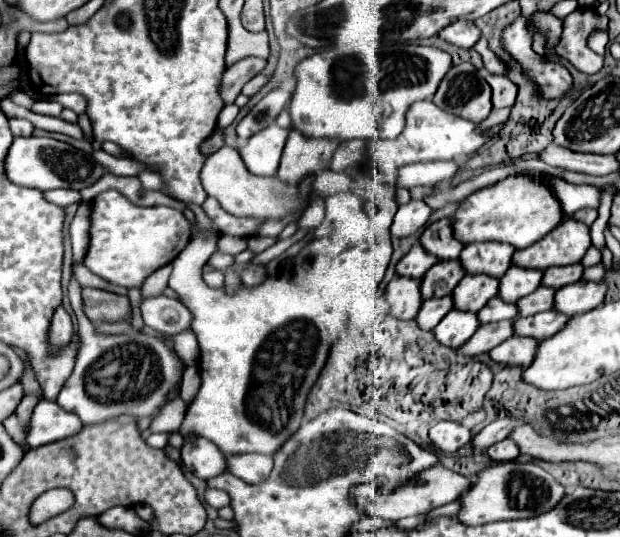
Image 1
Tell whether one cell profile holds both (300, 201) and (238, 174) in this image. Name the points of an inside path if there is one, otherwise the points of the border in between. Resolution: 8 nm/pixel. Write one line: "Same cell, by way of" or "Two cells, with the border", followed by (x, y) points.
Same cell, by way of (267, 193)

